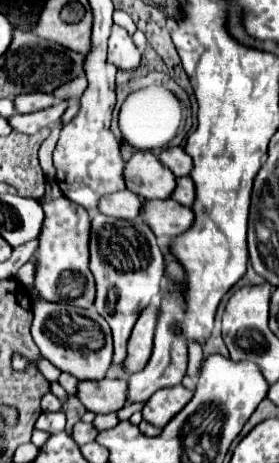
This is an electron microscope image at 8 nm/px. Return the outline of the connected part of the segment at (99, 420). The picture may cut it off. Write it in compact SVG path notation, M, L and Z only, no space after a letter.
M116 413L96 415L96 417L94 417L94 421L92 421L92 425L96 425L96 427L98 427L98 431L102 431L102 429L108 429L108 427L114 427L116 423L118 423L118 417L116 417Z

